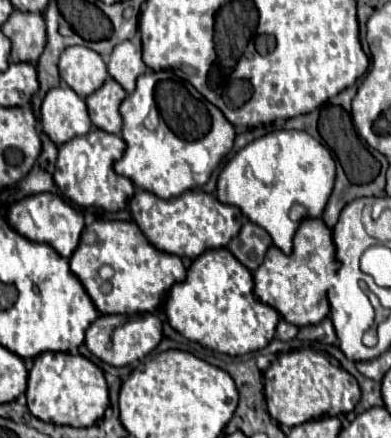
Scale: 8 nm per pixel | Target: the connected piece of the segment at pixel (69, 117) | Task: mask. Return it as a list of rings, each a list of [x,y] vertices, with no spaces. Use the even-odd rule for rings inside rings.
[[[58,86],[58,88],[52,88],[46,98],[42,100],[42,108],[40,108],[40,126],[44,130],[44,134],[56,144],[64,144],[76,136],[86,136],[88,130],[92,128],[90,124],[90,118],[88,118],[88,110],[86,110],[86,104],[84,100],[68,86]]]

